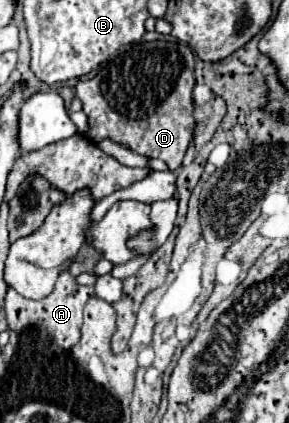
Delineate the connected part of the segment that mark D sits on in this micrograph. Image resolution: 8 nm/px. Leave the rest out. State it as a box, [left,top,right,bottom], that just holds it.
[77,41,193,171]

